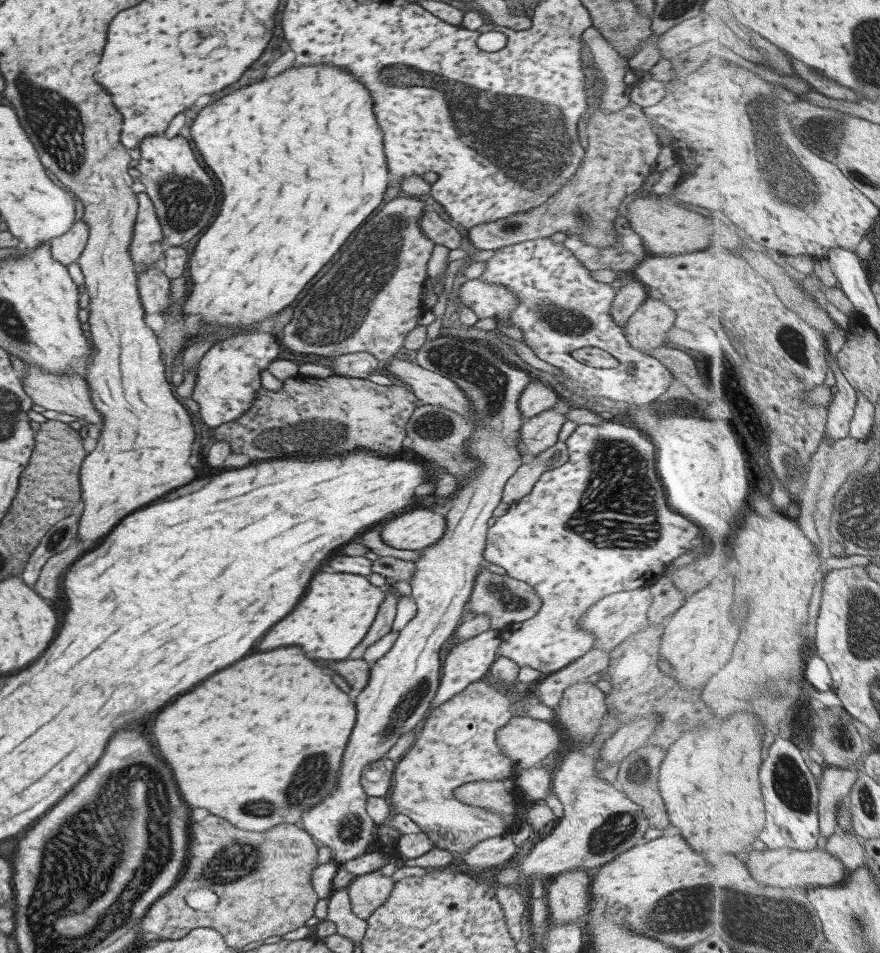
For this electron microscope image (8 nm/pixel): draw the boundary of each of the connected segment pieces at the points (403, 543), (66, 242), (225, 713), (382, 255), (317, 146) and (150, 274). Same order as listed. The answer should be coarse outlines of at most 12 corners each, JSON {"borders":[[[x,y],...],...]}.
{"borders":[[[412,510],[384,524],[381,538],[396,549],[437,544],[446,520]],[[84,218],[49,240],[51,255],[66,267],[78,262],[89,227]],[[300,648],[156,716],[190,806],[295,824],[334,791],[350,696]],[[418,197],[362,224],[284,327],[390,360],[425,311]],[[298,66],[190,128],[208,333],[280,313],[389,186],[371,90]],[[161,265],[137,276],[145,314],[172,306],[170,282]]]}

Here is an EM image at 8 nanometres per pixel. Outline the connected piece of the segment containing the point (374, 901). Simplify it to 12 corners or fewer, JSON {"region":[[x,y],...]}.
{"region":[[380,869],[347,886],[351,911],[368,919],[394,883]]}

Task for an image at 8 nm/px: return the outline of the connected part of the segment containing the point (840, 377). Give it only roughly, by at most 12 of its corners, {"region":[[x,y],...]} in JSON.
{"region":[[830,359],[839,391],[828,408],[828,438],[850,437],[856,414],[856,387],[840,360]]}

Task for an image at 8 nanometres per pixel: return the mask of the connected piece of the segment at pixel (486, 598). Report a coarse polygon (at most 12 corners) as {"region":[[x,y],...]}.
{"region":[[483,565],[468,612],[505,630],[539,612],[542,599],[524,581]]}

